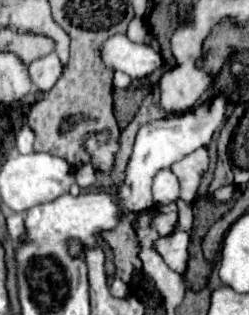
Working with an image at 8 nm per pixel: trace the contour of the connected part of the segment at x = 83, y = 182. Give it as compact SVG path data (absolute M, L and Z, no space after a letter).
M82 165L78 171L76 171L76 181L80 187L90 187L94 185L96 181L96 171L92 165Z

